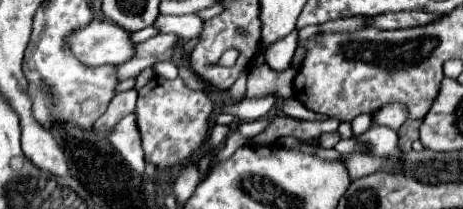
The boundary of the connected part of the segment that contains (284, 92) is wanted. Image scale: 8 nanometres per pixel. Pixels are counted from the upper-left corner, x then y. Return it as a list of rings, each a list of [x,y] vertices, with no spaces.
[[[297,47],[291,67],[283,73],[275,73],[269,65],[249,69],[247,97],[261,97],[261,95],[269,95],[269,93],[277,93],[279,97],[291,97],[293,95],[293,79],[297,75],[295,67],[301,65],[303,57],[305,57],[305,49]]]

